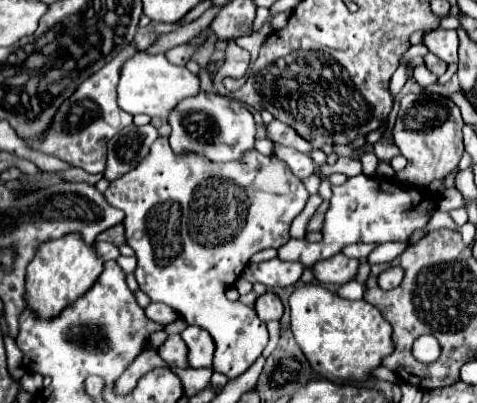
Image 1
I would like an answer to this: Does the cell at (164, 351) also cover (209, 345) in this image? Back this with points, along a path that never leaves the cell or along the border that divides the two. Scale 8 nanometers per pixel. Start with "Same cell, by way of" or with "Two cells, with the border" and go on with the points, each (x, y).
Two cells, with the border (181, 335), (181, 338), (185, 341), (185, 344), (188, 348), (188, 359), (191, 368)

